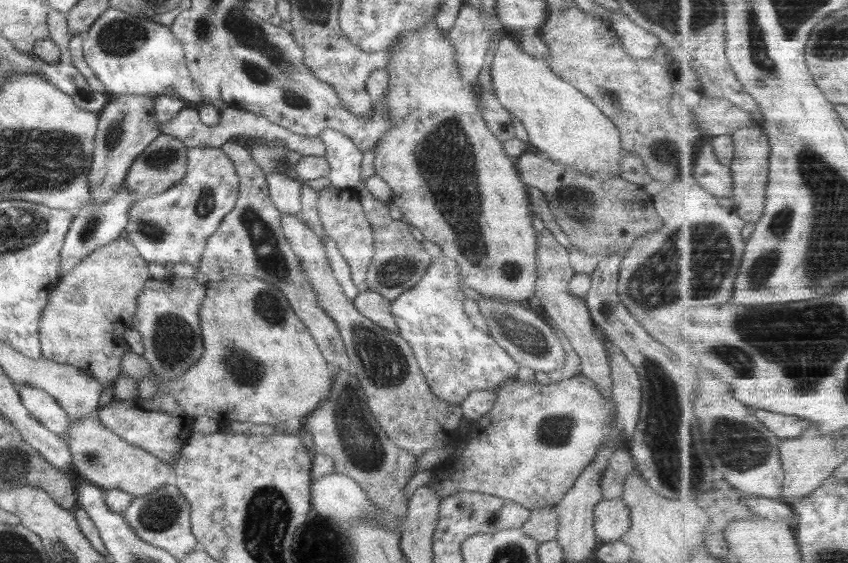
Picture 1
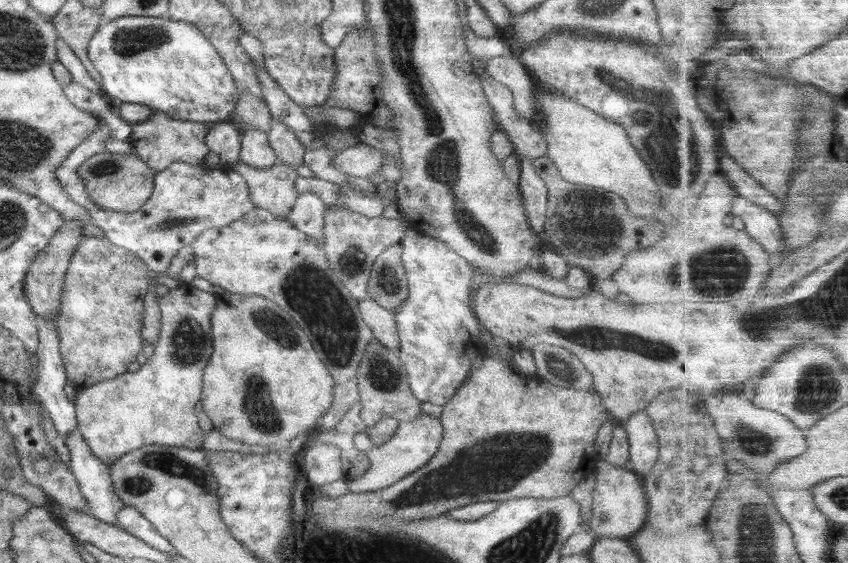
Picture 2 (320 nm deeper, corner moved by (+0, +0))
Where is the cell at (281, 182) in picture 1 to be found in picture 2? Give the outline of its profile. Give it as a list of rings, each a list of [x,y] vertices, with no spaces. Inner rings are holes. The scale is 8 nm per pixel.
[[[235,122],[241,131],[239,160],[254,168],[267,169],[278,163],[273,148],[269,145],[267,134],[254,127]]]

